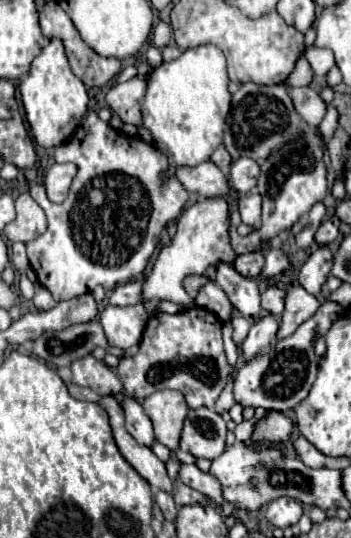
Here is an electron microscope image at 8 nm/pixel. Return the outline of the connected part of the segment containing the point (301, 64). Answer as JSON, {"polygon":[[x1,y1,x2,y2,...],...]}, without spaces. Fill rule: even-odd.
{"polygon":[[300,57,298,63,296,63,296,67,294,67,294,71,286,79,286,87,304,87,304,85,310,85,312,75,314,73,312,73,310,63,304,57]]}

